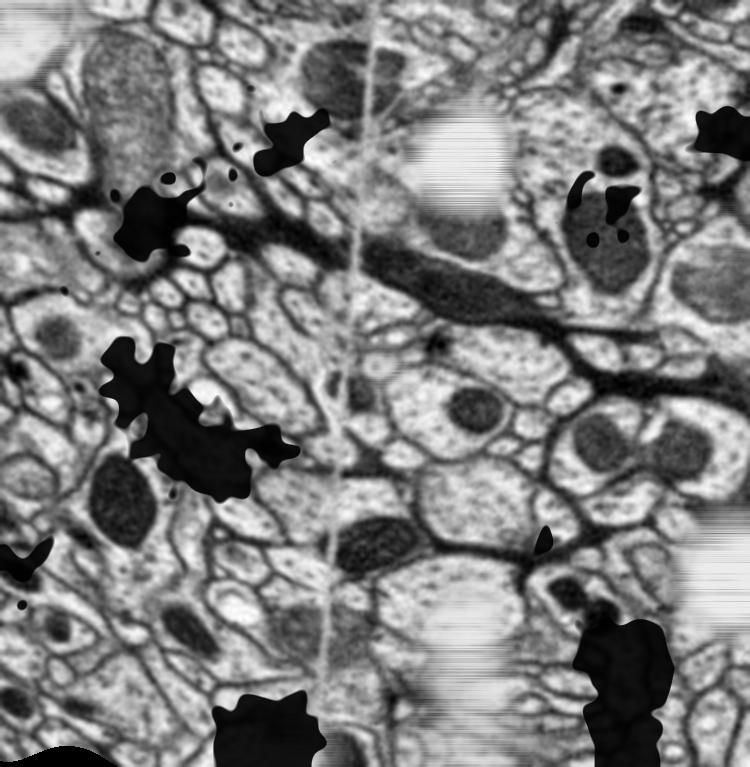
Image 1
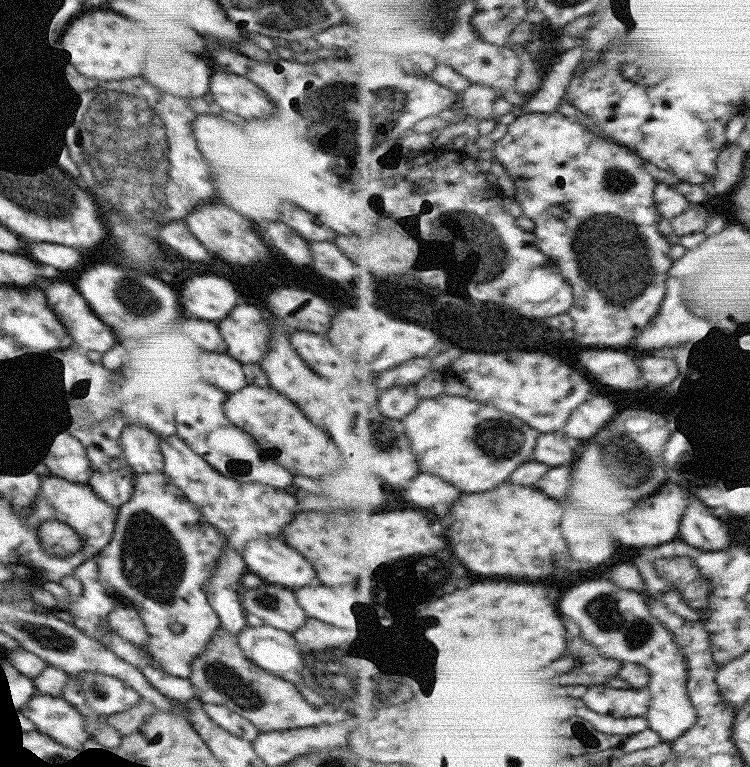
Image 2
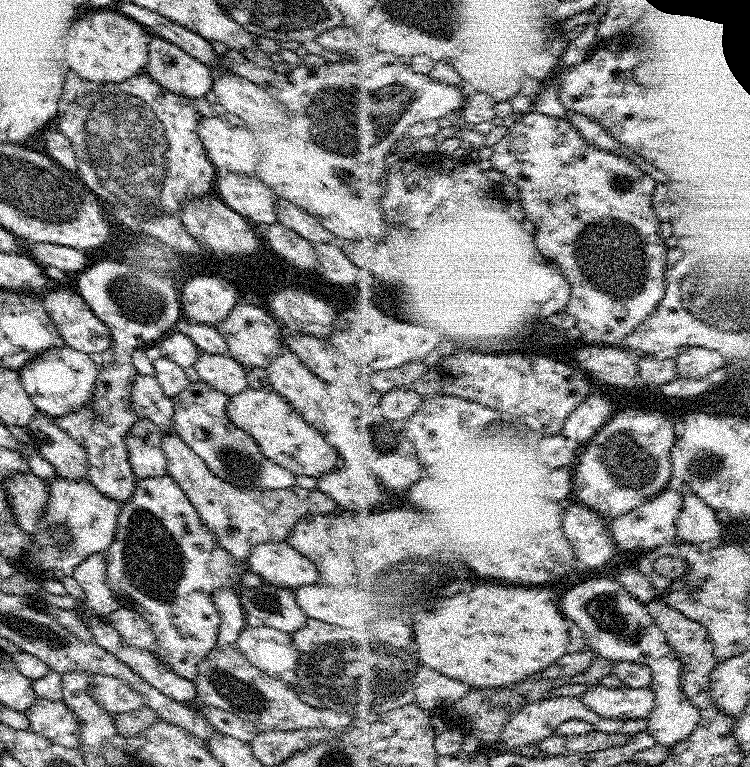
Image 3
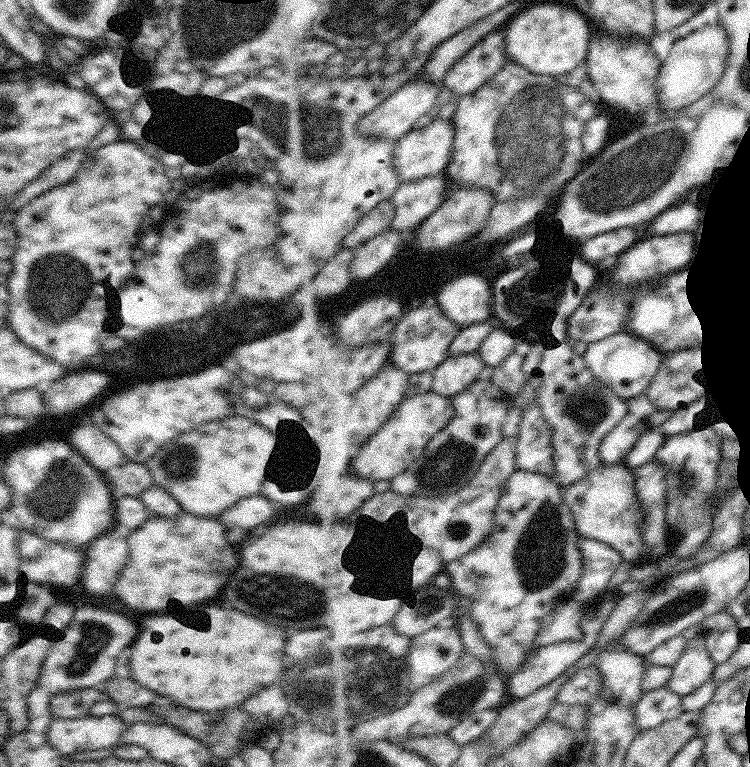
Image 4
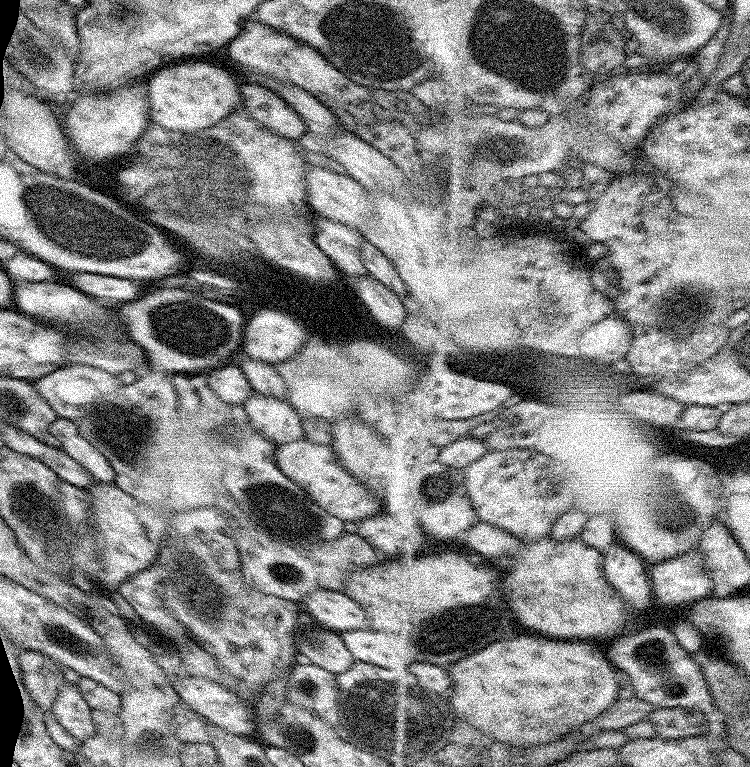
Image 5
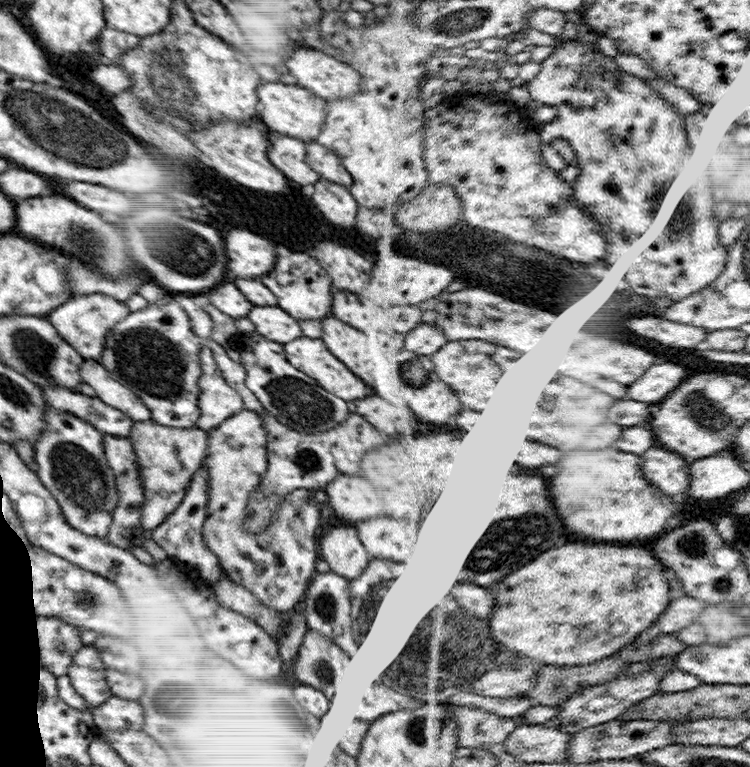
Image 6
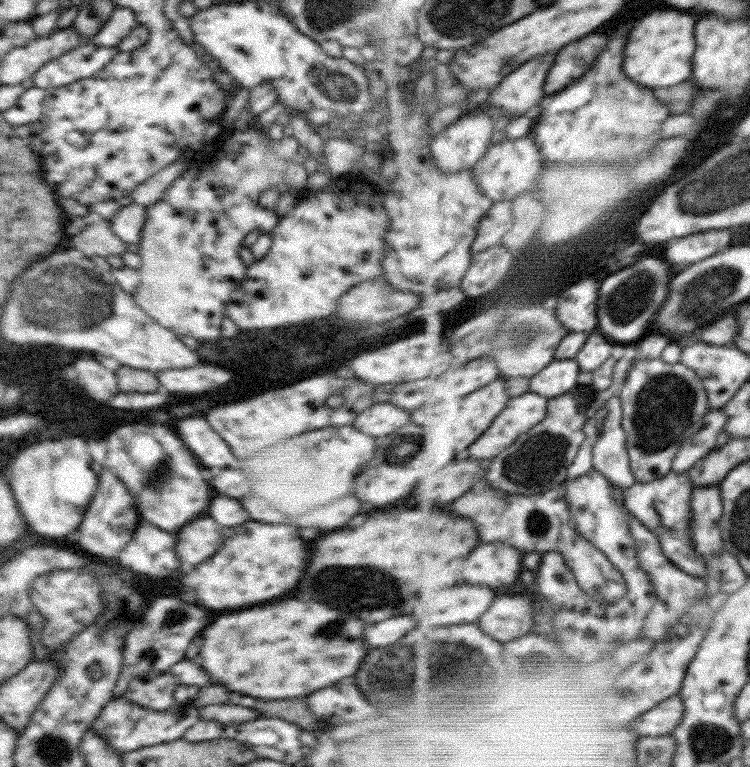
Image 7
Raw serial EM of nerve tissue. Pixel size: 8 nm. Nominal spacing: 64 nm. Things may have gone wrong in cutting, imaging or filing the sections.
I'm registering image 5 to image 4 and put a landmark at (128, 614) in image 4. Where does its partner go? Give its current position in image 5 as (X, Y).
(611, 635)

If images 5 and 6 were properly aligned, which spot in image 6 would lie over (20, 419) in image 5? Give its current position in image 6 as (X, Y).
(48, 366)

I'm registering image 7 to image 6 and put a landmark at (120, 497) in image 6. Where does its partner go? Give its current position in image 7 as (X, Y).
(726, 543)

